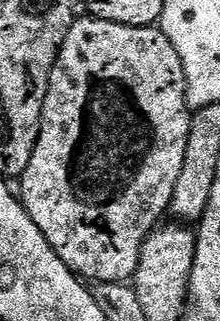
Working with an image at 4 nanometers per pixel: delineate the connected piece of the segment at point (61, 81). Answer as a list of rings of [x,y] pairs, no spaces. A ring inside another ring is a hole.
[[[93,16],[85,17],[79,17],[72,24],[62,45],[60,56],[52,68],[52,76],[42,109],[42,131],[36,148],[32,152],[32,160],[28,160],[28,168],[20,179],[20,185],[22,185],[20,201],[67,271],[75,270],[76,273],[83,274],[83,276],[78,275],[83,279],[94,278],[95,283],[126,282],[133,279],[140,260],[142,245],[163,221],[162,213],[165,215],[170,209],[172,192],[176,192],[176,179],[180,177],[180,168],[184,168],[184,151],[188,149],[192,111],[186,95],[184,64],[176,48],[161,29],[154,26],[118,24]]]

